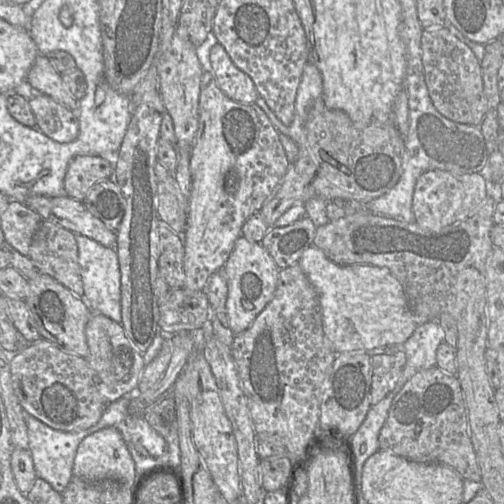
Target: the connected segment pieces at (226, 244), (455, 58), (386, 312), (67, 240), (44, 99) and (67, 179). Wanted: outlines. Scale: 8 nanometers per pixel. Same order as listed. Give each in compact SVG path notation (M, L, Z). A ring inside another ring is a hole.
M212 71L204 72L199 98L198 131L190 155L192 186L188 198L183 261L187 289L203 291L208 278L224 267L237 239L242 236L245 221L253 214L260 213L268 197L277 193L289 165L279 133L264 111L255 104L232 100L217 86Z
M445 27L424 28L421 38L425 82L431 101L446 118L479 125L488 111L480 61L472 49Z
M311 246L301 256L301 267L317 292L324 336L336 354L404 344L417 324L402 285L388 268L367 264L337 264Z
M42 219L33 235L28 257L38 272L51 276L76 296L83 296L78 246L73 232Z
M36 94L29 100L35 116L36 128L59 143L75 140L79 132L79 120L72 111L50 96Z
M99 155L74 157L64 177L65 195L82 201L94 184L110 179L113 170L114 164Z

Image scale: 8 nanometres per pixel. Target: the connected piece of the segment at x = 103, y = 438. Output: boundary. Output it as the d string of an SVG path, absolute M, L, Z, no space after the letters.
M107 427L86 436L78 446L73 464L73 477L87 481L115 480L124 484L136 484L140 478L121 432L114 427Z

